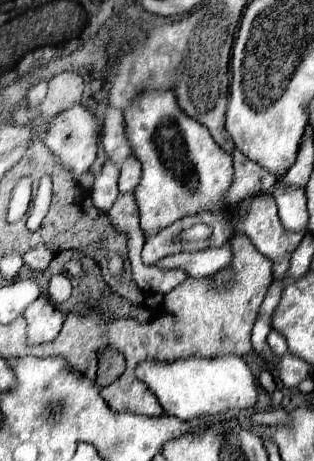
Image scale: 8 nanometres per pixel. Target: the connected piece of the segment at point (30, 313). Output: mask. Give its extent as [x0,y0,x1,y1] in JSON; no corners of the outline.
[27,298,65,344]

